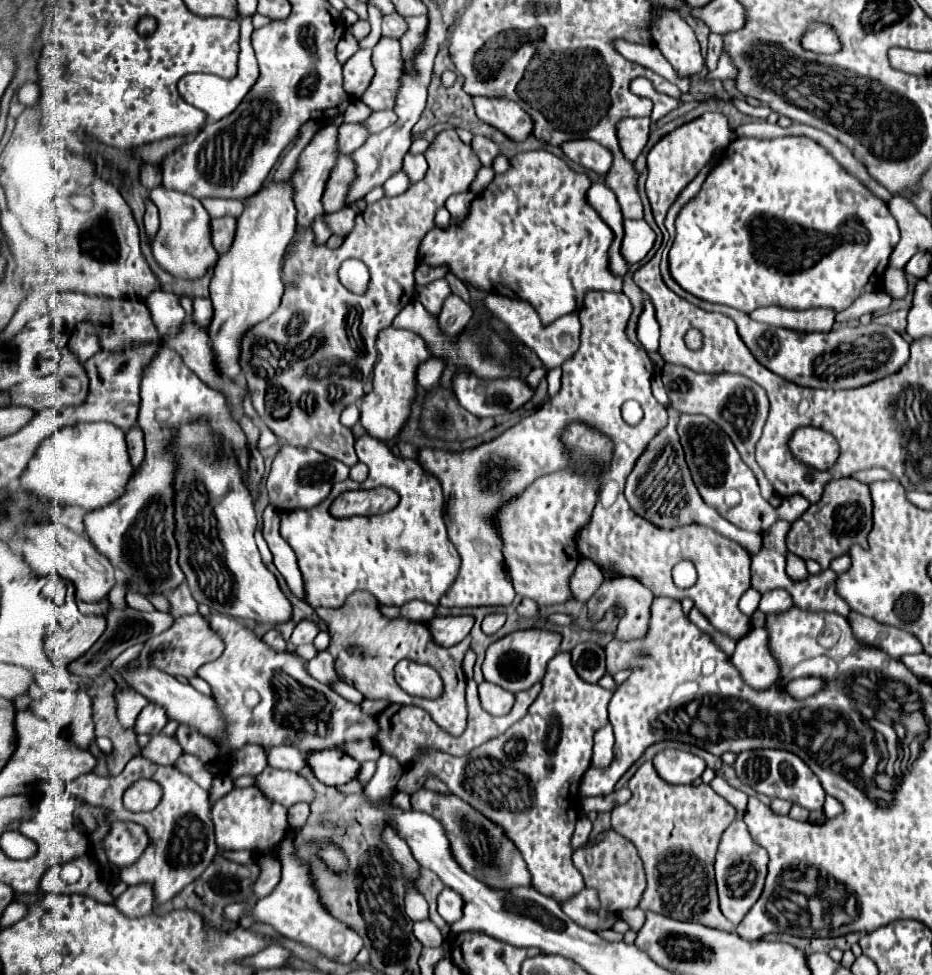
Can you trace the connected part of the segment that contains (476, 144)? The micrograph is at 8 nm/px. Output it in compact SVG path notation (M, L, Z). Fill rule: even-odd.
M475 136L473 142L471 142L471 146L473 146L473 150L479 154L483 166L493 166L493 160L501 154L497 142L493 142L493 140L487 138L487 136Z

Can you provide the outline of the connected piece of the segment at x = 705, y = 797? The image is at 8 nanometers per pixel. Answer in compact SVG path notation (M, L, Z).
M651 762L639 766L629 780L629 790L633 796L627 804L613 810L611 826L637 846L645 862L647 888L639 906L675 920L697 922L717 930L733 930L735 926L729 924L719 910L713 862L721 834L737 816L735 808L709 784L667 784L657 776Z

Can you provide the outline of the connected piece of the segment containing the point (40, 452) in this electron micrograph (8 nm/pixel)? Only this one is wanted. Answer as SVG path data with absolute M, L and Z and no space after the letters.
M97 422L61 428L43 440L21 474L21 488L39 498L47 498L55 506L79 506L91 512L121 496L131 476L133 466L129 464L125 432L109 422Z

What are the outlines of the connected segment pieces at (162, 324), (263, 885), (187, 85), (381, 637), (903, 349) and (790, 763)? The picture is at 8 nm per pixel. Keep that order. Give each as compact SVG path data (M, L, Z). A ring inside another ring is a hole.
M153 292L147 300L145 300L153 324L157 328L157 332L163 338L173 336L175 332L179 332L181 322L185 322L185 310L179 306L179 296L171 294L171 292Z
M273 854L259 856L257 864L261 868L261 873L254 884L254 893L258 899L261 899L271 894L273 888L281 882L281 864L279 864L277 856L273 856Z
M245 16L241 20L241 54L239 54L239 70L237 70L235 78L225 80L225 78L213 76L213 74L187 74L177 84L181 98L185 102L193 104L195 108L203 110L209 120L221 120L221 118L229 116L241 104L241 100L247 96L247 92L253 88L253 84L257 82L259 66L255 52L253 52L253 46L251 46L251 32L253 32L251 16Z
M353 592L347 598L347 602L343 604L343 608L361 608L361 616L357 616L359 612L355 610L355 620L361 620L361 622L351 624L351 622L343 620L343 622L337 622L333 630L329 630L331 642L329 642L327 650L335 658L335 670L337 670L339 678L343 682L347 682L349 686L357 688L369 700L385 698L387 702L393 702L393 704L419 706L419 708L427 710L429 716L443 730L447 730L453 736L459 736L467 724L465 674L461 668L461 660L463 660L465 650L471 644L471 638L467 636L459 644L443 648L433 640L427 624L405 620L405 618L389 620L387 616L381 616L379 602L369 592ZM403 658L413 660L417 664L429 664L431 668L435 668L439 672L439 676L443 678L443 684L445 684L443 696L437 700L423 700L423 698L413 698L407 692L403 692L393 678L393 668Z
M719 148L711 159L702 168L699 174L681 192L681 196L675 200L673 208L667 212L664 224L670 234L670 239L663 251L660 262L660 273L666 285L681 298L687 298L691 304L703 308L709 312L727 314L735 320L739 334L747 348L753 352L753 356L763 364L769 366L771 372L781 374L789 382L797 382L799 386L811 386L811 388L859 388L873 382L873 352L877 352L879 360L879 376L891 376L897 372L907 360L909 360L909 344L897 334L891 326L879 326L879 324L867 324L867 326L855 326L855 328L837 328L831 332L795 332L787 328L773 328L767 324L753 322L745 312L737 312L733 308L721 304L709 304L705 300L693 300L693 294L683 290L671 277L669 271L668 253L676 236L675 218L681 212L681 208L697 196L703 182L714 167L714 162L722 157L725 148Z
M745 750L745 752L737 754L733 768L735 768L739 780L743 784L751 786L755 792L761 792L769 798L789 800L811 812L823 808L825 790L821 788L817 776L811 772L811 768L799 756L795 756L787 750Z

